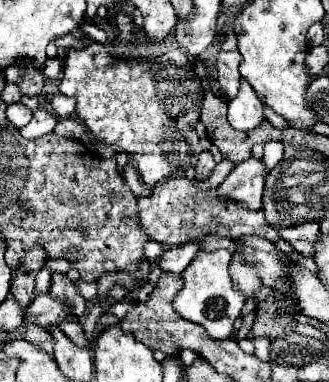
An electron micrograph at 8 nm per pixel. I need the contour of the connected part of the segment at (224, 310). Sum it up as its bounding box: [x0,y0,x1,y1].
[173,248,245,340]

